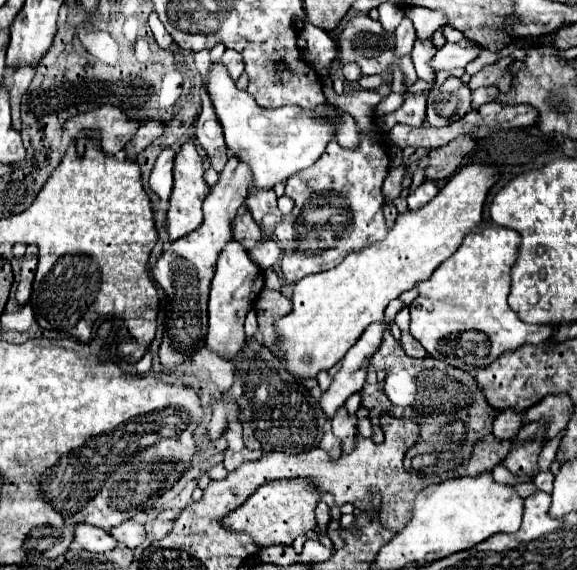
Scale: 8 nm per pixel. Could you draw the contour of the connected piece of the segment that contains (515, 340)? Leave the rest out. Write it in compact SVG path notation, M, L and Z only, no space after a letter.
M486 227L470 233L460 249L448 257L444 263L438 265L438 269L430 275L428 281L422 281L418 285L418 299L410 305L410 333L412 337L428 351L430 357L442 359L448 365L454 365L456 369L468 367L488 367L496 357L500 357L504 351L514 351L522 347L524 343L538 345L544 339L548 339L554 329L548 325L528 325L522 323L516 313L508 307L508 293L510 293L510 269L514 267L514 261L518 257L520 247L520 235L506 227Z

